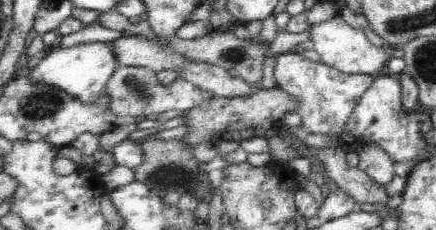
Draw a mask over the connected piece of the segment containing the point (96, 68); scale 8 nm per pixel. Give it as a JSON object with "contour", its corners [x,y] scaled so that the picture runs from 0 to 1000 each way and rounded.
{"contour":[[[250,178],[232,187],[181,187],[172,204],[131,204],[94,252],[89,274],[71,304],[71,343],[87,370],[115,370],[170,409],[186,439],[209,457],[227,404],[239,396],[239,370],[255,343],[268,300],[266,248]]]}

